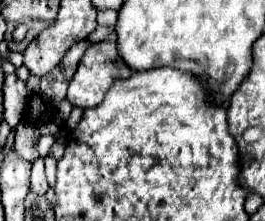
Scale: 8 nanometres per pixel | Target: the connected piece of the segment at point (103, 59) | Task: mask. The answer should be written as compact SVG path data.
M116 41L92 43L68 87L68 101L80 109L96 107L116 79L130 77L132 69L118 53Z

